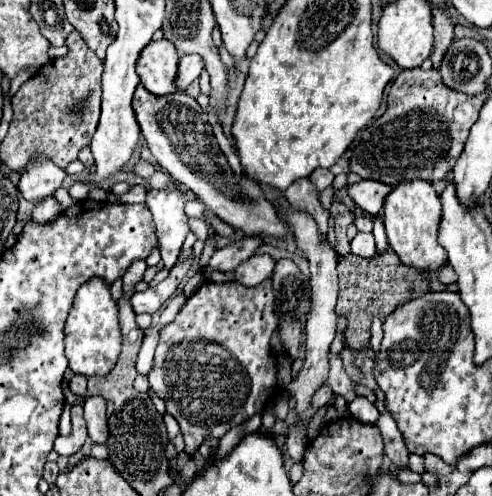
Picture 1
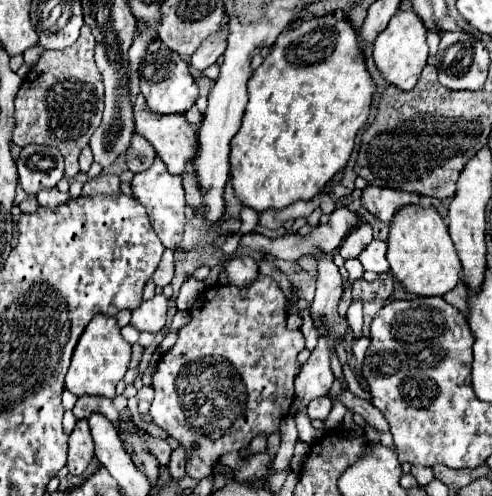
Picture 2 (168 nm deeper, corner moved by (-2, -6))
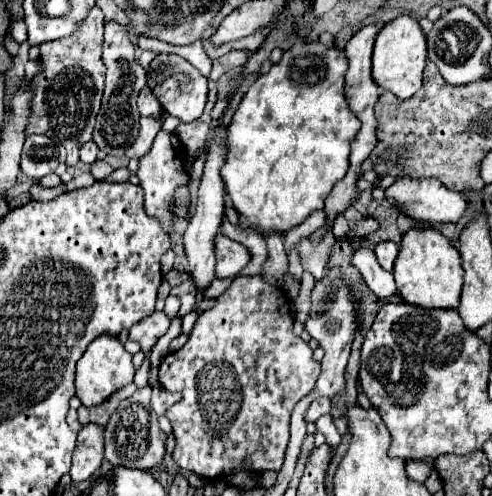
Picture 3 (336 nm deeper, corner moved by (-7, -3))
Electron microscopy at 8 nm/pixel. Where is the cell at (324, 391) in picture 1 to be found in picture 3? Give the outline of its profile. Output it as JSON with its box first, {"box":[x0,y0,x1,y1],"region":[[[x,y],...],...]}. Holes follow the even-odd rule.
{"box":[305,397,331,423],"region":[[[319,397],[319,399],[315,399],[311,405],[309,405],[309,409],[305,411],[305,421],[309,423],[309,421],[317,421],[321,415],[325,415],[325,413],[329,413],[331,411],[331,401],[327,399],[327,397]]]}

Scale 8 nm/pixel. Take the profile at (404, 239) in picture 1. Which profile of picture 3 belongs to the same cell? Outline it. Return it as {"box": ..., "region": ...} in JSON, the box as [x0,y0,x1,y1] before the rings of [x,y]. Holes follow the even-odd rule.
{"box":[395,229,463,309],"region":[[[409,229],[403,235],[399,255],[395,261],[395,283],[397,291],[405,303],[423,309],[457,309],[461,287],[463,287],[463,267],[459,251],[435,229]]]}

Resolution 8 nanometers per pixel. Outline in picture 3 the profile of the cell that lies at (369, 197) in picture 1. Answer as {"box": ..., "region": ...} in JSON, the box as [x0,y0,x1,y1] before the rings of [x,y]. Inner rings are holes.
{"box":[385,177,467,223],"region":[[[401,177],[391,187],[385,189],[385,195],[395,197],[395,201],[401,205],[401,209],[407,211],[409,217],[415,217],[427,223],[457,223],[467,209],[467,197],[463,193],[447,189],[439,179]]]}

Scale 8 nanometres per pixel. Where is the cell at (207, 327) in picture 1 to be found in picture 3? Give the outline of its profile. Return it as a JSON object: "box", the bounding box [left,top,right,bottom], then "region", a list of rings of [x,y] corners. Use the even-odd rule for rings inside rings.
{"box":[159,275,321,479],"region":[[[255,275],[255,277],[235,277],[235,281],[231,283],[231,287],[217,299],[217,305],[209,311],[205,311],[203,315],[199,315],[191,335],[189,335],[189,341],[175,353],[169,353],[163,361],[161,361],[161,367],[159,367],[159,383],[165,391],[179,391],[183,397],[179,403],[171,405],[167,409],[167,419],[171,421],[173,425],[173,433],[175,433],[175,449],[173,449],[173,459],[179,467],[183,469],[189,469],[193,473],[199,473],[201,477],[205,479],[217,479],[217,477],[225,477],[225,475],[231,475],[235,471],[241,471],[241,469],[247,469],[247,471],[255,471],[255,473],[261,473],[261,471],[281,471],[283,467],[283,459],[285,459],[285,449],[287,449],[287,443],[289,443],[289,417],[291,417],[291,411],[293,407],[297,405],[297,401],[301,397],[305,397],[313,387],[315,387],[315,381],[319,377],[319,369],[321,365],[313,359],[313,349],[293,333],[293,317],[289,313],[289,303],[287,303],[287,297],[285,293],[279,289],[279,287],[273,287],[273,285],[267,285],[263,281],[263,277]]]}

